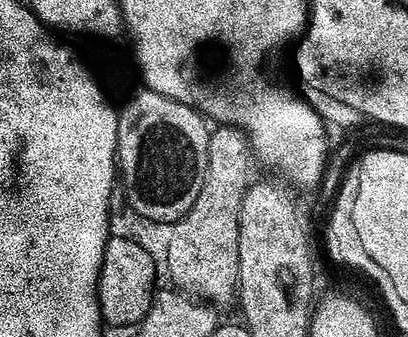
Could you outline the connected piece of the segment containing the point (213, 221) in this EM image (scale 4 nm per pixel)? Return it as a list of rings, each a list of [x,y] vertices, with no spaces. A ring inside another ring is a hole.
[[[217,126],[207,142],[207,174],[199,198],[175,224],[164,267],[180,291],[214,306],[234,303],[239,292],[239,232],[241,230],[241,200],[249,189],[249,138],[240,128]]]

